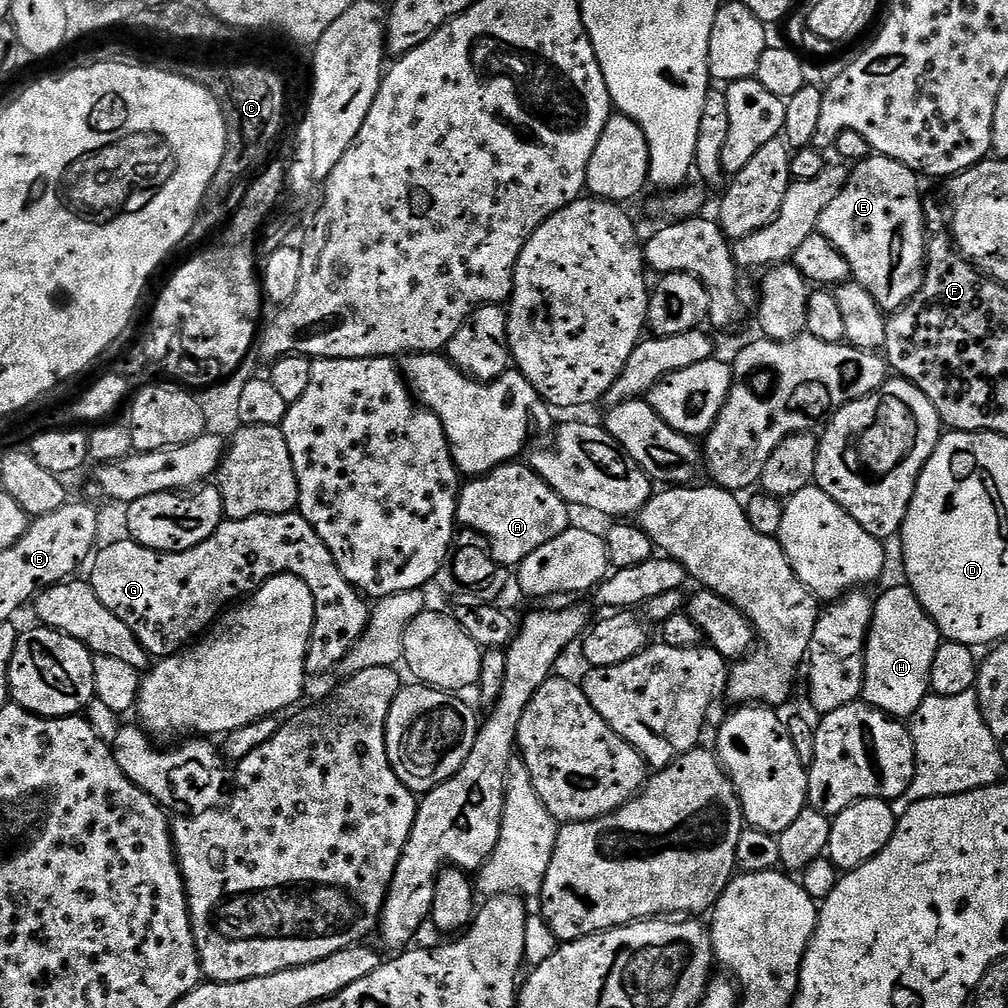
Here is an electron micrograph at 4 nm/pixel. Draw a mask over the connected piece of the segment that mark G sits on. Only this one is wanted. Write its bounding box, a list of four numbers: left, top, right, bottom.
[90,511,369,677]

